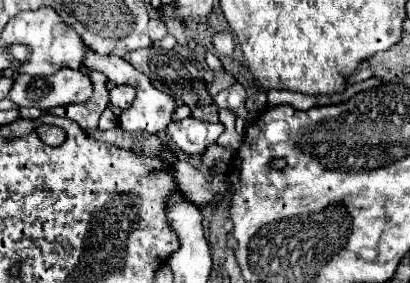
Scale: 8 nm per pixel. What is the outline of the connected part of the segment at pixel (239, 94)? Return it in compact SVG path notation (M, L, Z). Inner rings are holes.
M239 84L231 86L227 92L219 92L213 100L219 108L227 108L227 110L235 112L239 118L247 120L249 112L245 108L245 90L243 90L243 86L239 86Z

